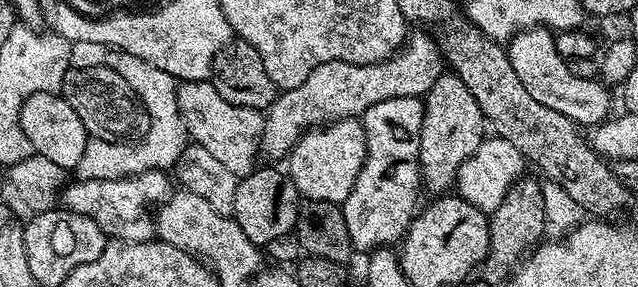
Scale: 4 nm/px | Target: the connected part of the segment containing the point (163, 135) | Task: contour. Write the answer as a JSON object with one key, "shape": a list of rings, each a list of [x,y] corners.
{"shape":[[[98,41],[73,43],[70,49],[70,61],[72,66],[78,69],[98,69],[99,67],[114,69],[114,73],[118,73],[125,79],[126,85],[130,85],[130,89],[134,89],[134,93],[140,99],[140,104],[144,106],[150,117],[150,125],[145,137],[148,139],[183,139],[186,143],[189,142],[190,136],[176,100],[178,81],[170,73],[162,73],[162,69],[154,69],[154,65],[150,65],[130,53],[120,51],[116,47],[98,45]]]}

